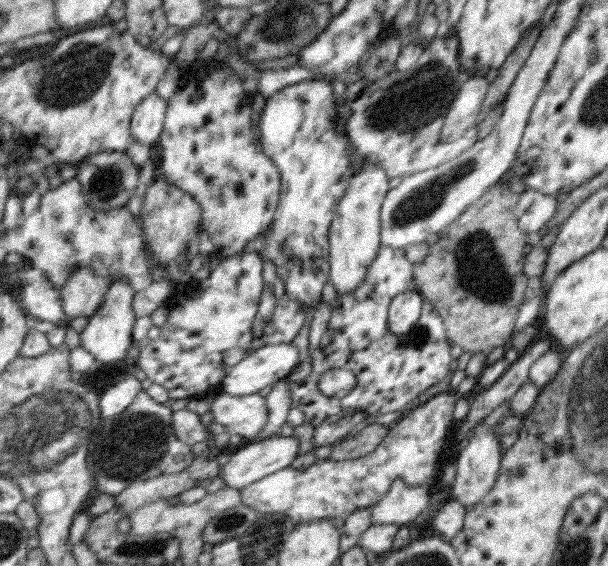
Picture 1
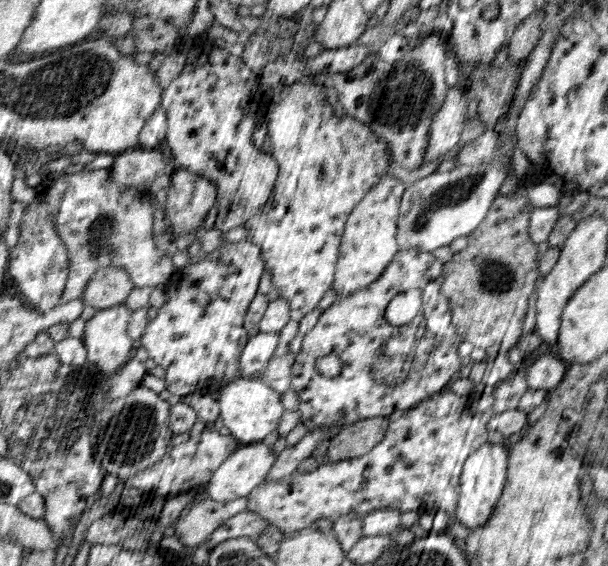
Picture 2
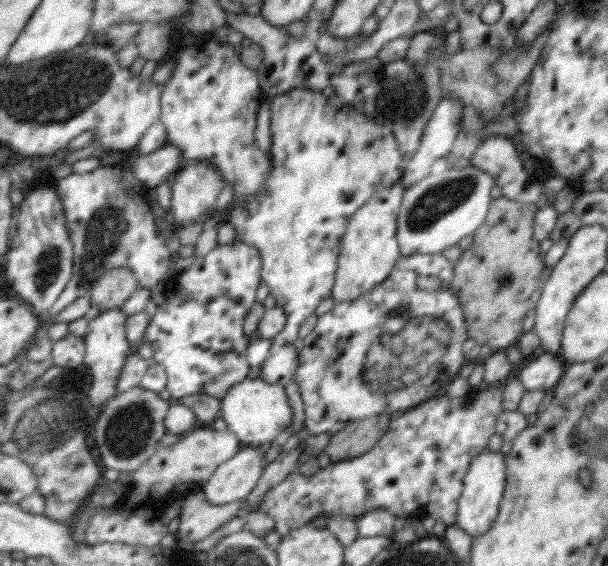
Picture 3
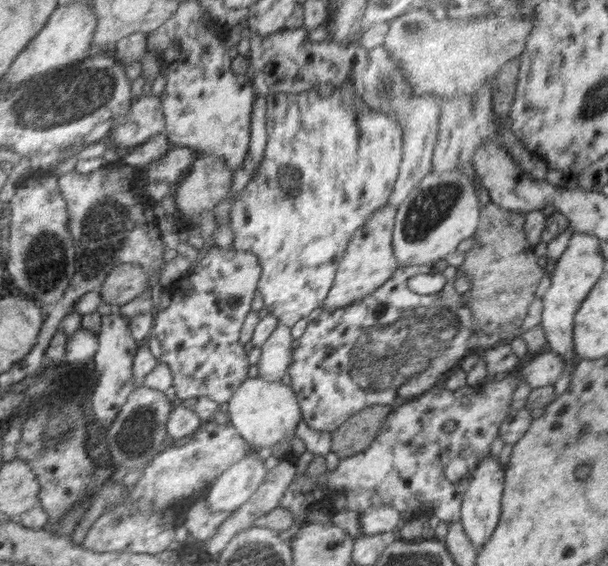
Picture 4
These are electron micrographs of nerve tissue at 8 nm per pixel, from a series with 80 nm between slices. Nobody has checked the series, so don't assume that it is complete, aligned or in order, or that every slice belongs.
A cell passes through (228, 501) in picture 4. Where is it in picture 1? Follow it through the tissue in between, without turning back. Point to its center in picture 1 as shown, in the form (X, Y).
(258, 459)

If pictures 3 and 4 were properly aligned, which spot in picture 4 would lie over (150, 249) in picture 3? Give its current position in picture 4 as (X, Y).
(152, 249)

